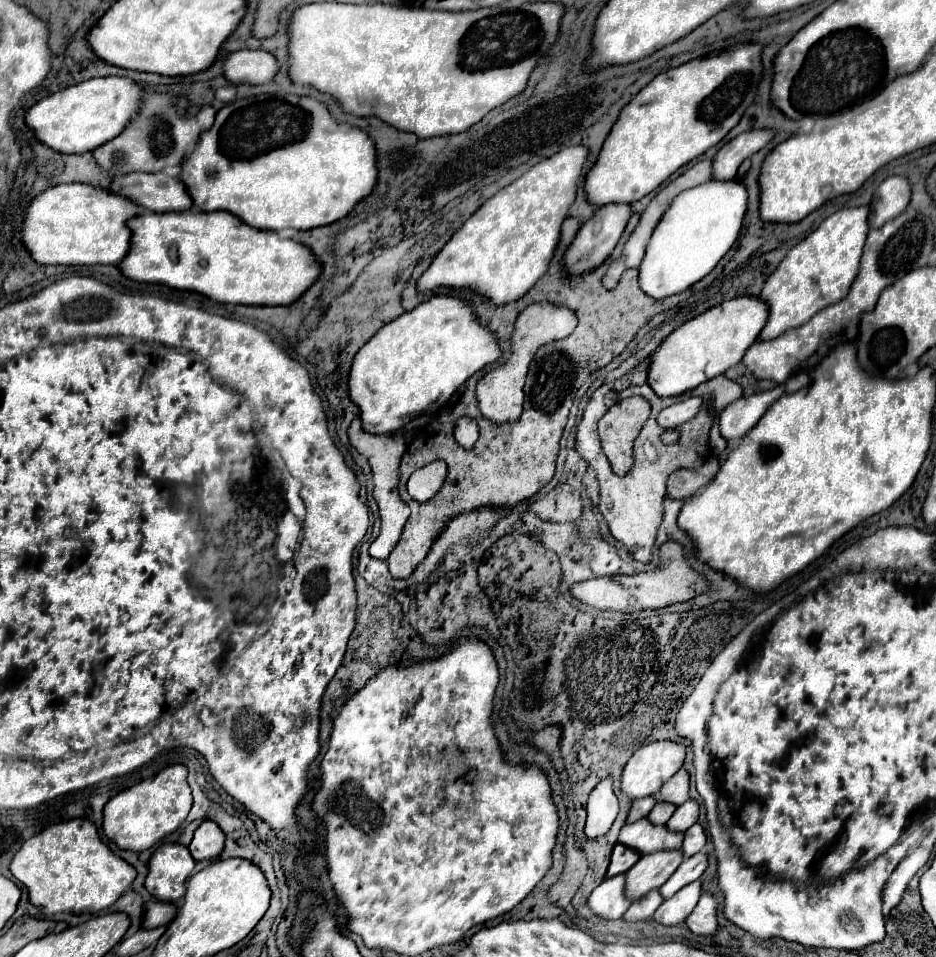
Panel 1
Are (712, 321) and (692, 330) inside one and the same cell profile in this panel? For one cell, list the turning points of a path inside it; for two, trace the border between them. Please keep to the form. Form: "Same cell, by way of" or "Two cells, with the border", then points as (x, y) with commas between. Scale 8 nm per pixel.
Same cell, by way of (702, 328)

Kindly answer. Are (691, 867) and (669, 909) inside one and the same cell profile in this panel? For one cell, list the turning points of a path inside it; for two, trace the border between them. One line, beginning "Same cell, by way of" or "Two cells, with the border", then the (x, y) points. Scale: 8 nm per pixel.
Two cells, with the border (665, 899), (671, 898), (684, 886), (700, 879)

